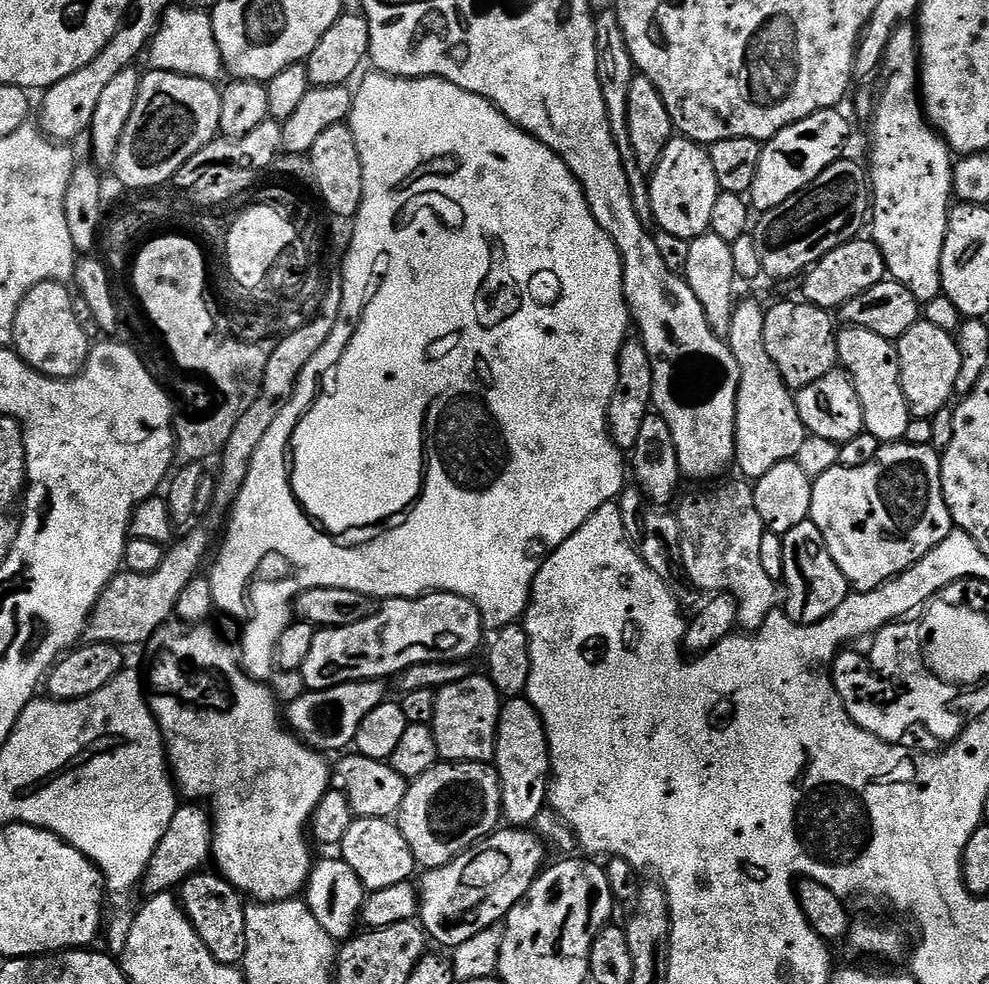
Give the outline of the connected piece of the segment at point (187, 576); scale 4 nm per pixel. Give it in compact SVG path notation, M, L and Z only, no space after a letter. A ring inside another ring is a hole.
M204 528L193 532L185 531L180 541L177 539L164 553L164 561L156 570L148 574L121 570L98 598L96 608L88 618L83 639L94 644L147 645L148 639L173 619L176 603L190 582L201 571L204 555L212 540Z

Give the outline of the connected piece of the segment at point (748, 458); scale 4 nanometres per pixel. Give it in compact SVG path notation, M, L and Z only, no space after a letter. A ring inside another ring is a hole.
M741 299L732 310L732 325L726 337L728 349L740 367L740 385L736 395L736 458L735 467L740 467L741 477L755 482L766 474L766 470L774 470L778 462L791 460L802 447L806 437L806 429L798 414L798 406L793 389L786 386L782 374L778 374L778 366L774 366L774 358L766 354L766 338L764 337L765 305L756 300Z

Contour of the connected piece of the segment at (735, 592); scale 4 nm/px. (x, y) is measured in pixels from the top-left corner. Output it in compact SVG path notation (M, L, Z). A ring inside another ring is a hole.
M740 482L744 484L720 484L715 486L708 486L705 492L692 492L684 501L681 502L680 508L678 507L678 519L680 521L680 549L682 550L682 563L684 563L684 575L693 585L696 584L702 591L708 592L704 594L727 594L733 596L736 600L736 619L739 627L744 630L755 630L760 628L762 622L767 618L768 613L773 611L776 600L776 588L778 592L777 581L770 578L770 574L766 574L766 569L762 566L761 547L762 547L762 534L764 533L765 526L762 522L762 514L758 514L758 510L754 506L754 494L752 493L753 485L748 482Z

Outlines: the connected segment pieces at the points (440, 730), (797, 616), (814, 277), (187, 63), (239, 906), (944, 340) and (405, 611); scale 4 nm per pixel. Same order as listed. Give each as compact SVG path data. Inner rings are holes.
M484 674L467 676L462 682L447 684L436 692L436 713L432 733L444 762L492 762L496 758L496 731L500 721L502 697Z
M811 518L798 522L798 526L794 526L794 530L790 530L784 536L784 579L782 588L783 591L784 588L788 591L788 597L785 598L784 604L782 600L783 611L788 613L788 617L795 624L816 624L819 620L824 620L834 610L838 610L838 606L850 595L847 578L842 574L842 570L838 570L838 562L834 562L834 558L830 558L830 550L826 546L818 526L814 526Z
M857 238L838 246L838 250L830 250L826 258L822 258L815 266L803 273L803 299L819 308L831 309L832 304L843 306L846 302L850 302L850 298L858 298L858 294L866 294L870 286L878 286L878 282L882 282L887 276L888 267L882 258L882 250L878 250L875 240Z
M173 6L164 13L160 27L152 38L146 52L146 59L158 72L177 72L183 76L197 76L203 80L219 81L220 72L225 71L224 59L214 38L214 26L207 11L191 6Z
M219 874L189 876L178 888L180 907L190 918L198 938L206 942L206 950L223 964L243 965L246 954L246 907L241 893Z
M921 318L895 341L895 345L900 363L902 394L906 394L909 410L918 420L936 418L944 407L949 407L948 399L956 396L958 369L962 366L956 336L946 330L938 330L938 326L930 326L928 320Z
M430 592L422 596L413 596L410 600L384 600L383 603L360 622L341 628L321 628L317 631L314 644L310 646L310 654L306 654L306 662L300 667L300 675L304 678L305 689L317 692L333 688L339 684L349 684L359 680L387 681L388 676L399 677L410 666L418 666L426 662L449 662L451 660L471 661L476 651L481 651L486 629L480 611L466 598L453 592Z

